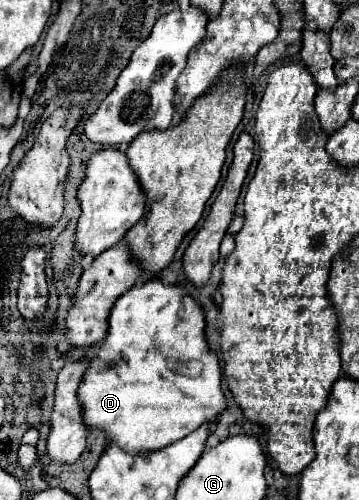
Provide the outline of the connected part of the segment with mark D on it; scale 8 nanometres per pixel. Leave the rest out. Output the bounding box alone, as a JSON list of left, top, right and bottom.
[79,277,227,453]

